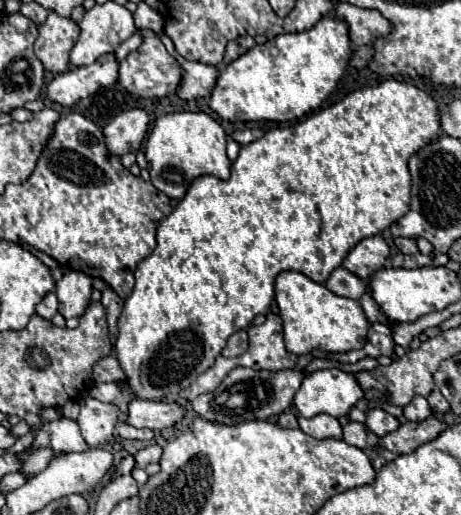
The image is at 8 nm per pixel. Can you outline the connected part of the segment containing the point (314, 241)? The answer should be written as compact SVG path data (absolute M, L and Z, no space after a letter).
M385 80L375 88L361 88L355 90L353 94L349 94L347 98L343 98L341 102L321 110L321 112L313 112L309 118L301 120L299 124L291 126L291 128L273 128L269 130L263 138L247 144L241 148L237 160L231 164L231 178L227 182L217 180L215 176L201 176L197 178L187 194L179 200L177 208L159 222L157 226L157 248L143 258L137 264L135 270L135 288L131 292L131 296L125 300L123 312L119 316L117 322L117 338L113 342L113 352L125 372L125 380L123 382L107 382L107 384L99 384L93 386L91 396L101 400L101 402L109 402L113 406L119 408L119 422L117 422L117 434L121 438L131 438L131 440L153 440L153 430L149 428L135 428L129 426L127 422L127 406L129 402L133 402L133 398L139 400L161 400L161 398L169 398L169 400L179 400L179 392L185 390L187 386L191 386L199 374L203 374L205 370L209 370L215 362L215 358L221 354L221 350L227 344L227 338L231 334L235 334L237 330L247 328L253 318L257 314L265 314L271 300L275 296L275 279L279 272L283 270L295 270L305 274L307 278L311 278L313 282L325 284L325 280L329 278L329 274L341 266L343 258L347 256L347 252L363 238L367 236L375 236L381 230L389 228L395 220L399 220L401 216L405 216L409 212L409 196L411 196L411 176L407 170L407 160L413 152L417 152L419 148L423 148L427 142L431 142L439 132L439 114L437 114L437 106L435 102L419 88L415 88L409 82L399 82L399 80Z

